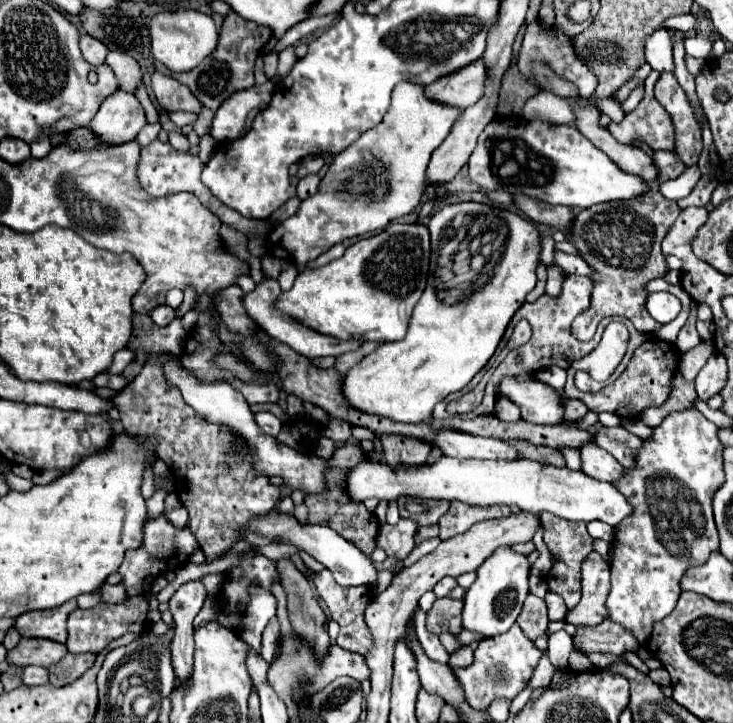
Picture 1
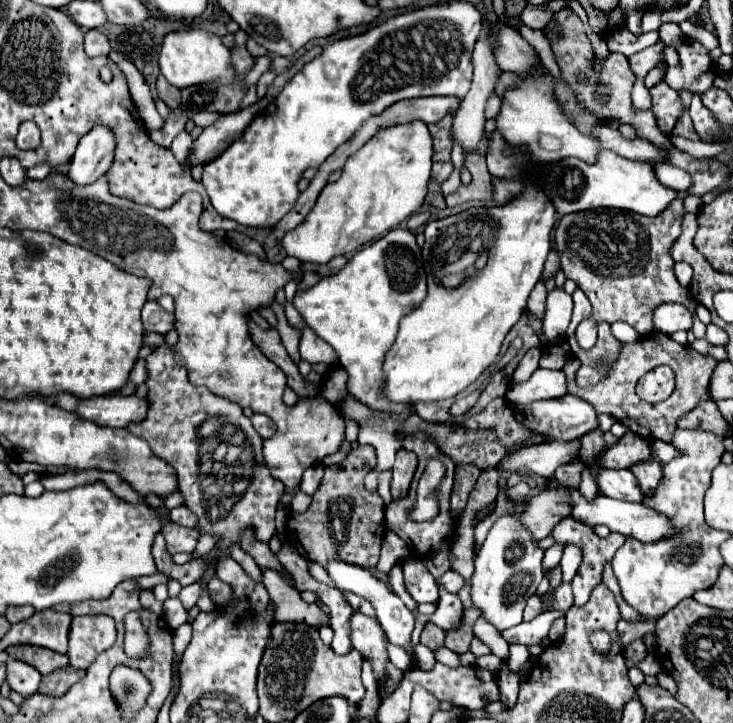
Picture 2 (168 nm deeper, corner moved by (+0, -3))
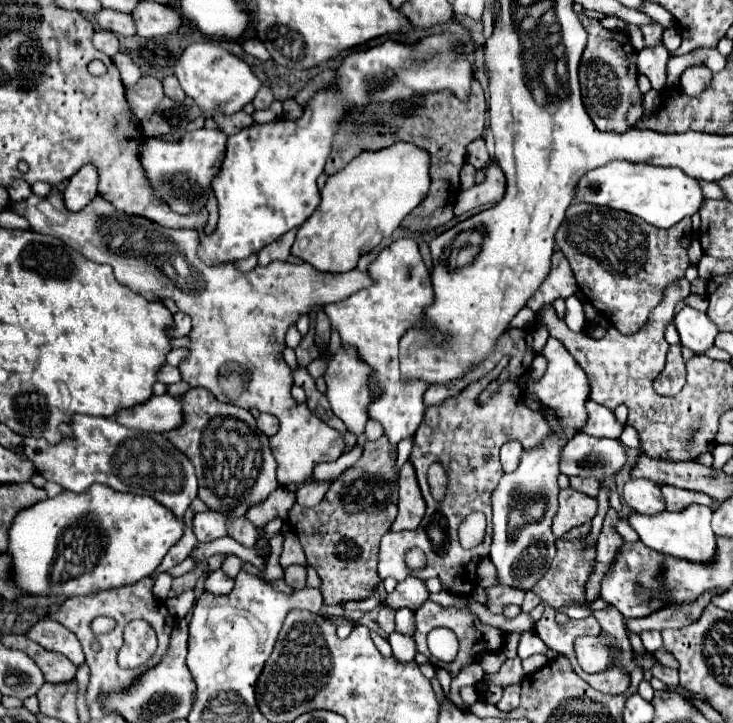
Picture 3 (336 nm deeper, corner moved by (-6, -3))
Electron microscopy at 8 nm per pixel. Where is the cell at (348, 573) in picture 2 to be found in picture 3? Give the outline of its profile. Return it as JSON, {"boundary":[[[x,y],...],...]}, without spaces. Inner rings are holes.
{"boundary":[[[396,609],[396,631],[402,635],[414,635],[416,621],[412,609]]]}

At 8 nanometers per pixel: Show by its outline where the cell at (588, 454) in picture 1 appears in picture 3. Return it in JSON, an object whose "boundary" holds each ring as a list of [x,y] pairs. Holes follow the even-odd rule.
{"boundary":[[[630,479],[622,489],[622,499],[638,513],[652,515],[664,511],[664,499],[660,487],[648,479]]]}

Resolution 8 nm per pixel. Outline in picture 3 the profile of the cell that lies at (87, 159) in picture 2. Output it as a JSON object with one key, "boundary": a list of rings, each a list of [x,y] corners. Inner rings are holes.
{"boundary":[[[84,165],[76,177],[70,177],[68,187],[64,189],[64,201],[68,209],[84,209],[92,197],[98,193],[98,169],[94,165]]]}

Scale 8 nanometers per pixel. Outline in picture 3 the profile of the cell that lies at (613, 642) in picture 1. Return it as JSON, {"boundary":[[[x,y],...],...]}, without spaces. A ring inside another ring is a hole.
{"boundary":[[[704,593],[688,605],[664,607],[664,609],[658,609],[654,613],[646,615],[646,617],[626,619],[626,629],[630,633],[636,633],[636,635],[650,631],[650,629],[656,629],[656,631],[664,631],[664,629],[670,629],[670,627],[680,629],[684,625],[690,625],[692,621],[698,621],[700,613],[704,611],[704,605],[710,603],[710,597],[712,597],[712,593]]]}

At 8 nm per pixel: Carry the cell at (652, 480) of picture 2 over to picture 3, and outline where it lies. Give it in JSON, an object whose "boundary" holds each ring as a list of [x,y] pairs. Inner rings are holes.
{"boundary":[[[660,485],[660,489],[662,489],[664,503],[666,503],[666,511],[680,511],[692,503],[702,503],[702,505],[714,503],[712,497],[698,493],[698,491],[686,491],[686,489],[680,489],[674,485]]]}

